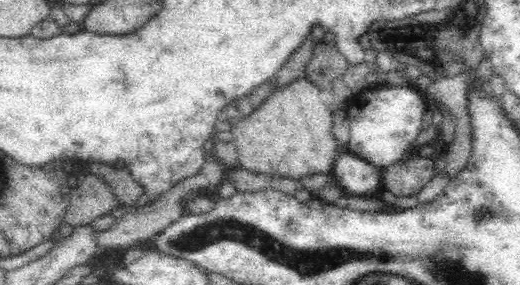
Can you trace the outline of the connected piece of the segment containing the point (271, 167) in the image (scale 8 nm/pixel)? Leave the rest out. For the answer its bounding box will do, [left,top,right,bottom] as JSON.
[231,75,340,179]

